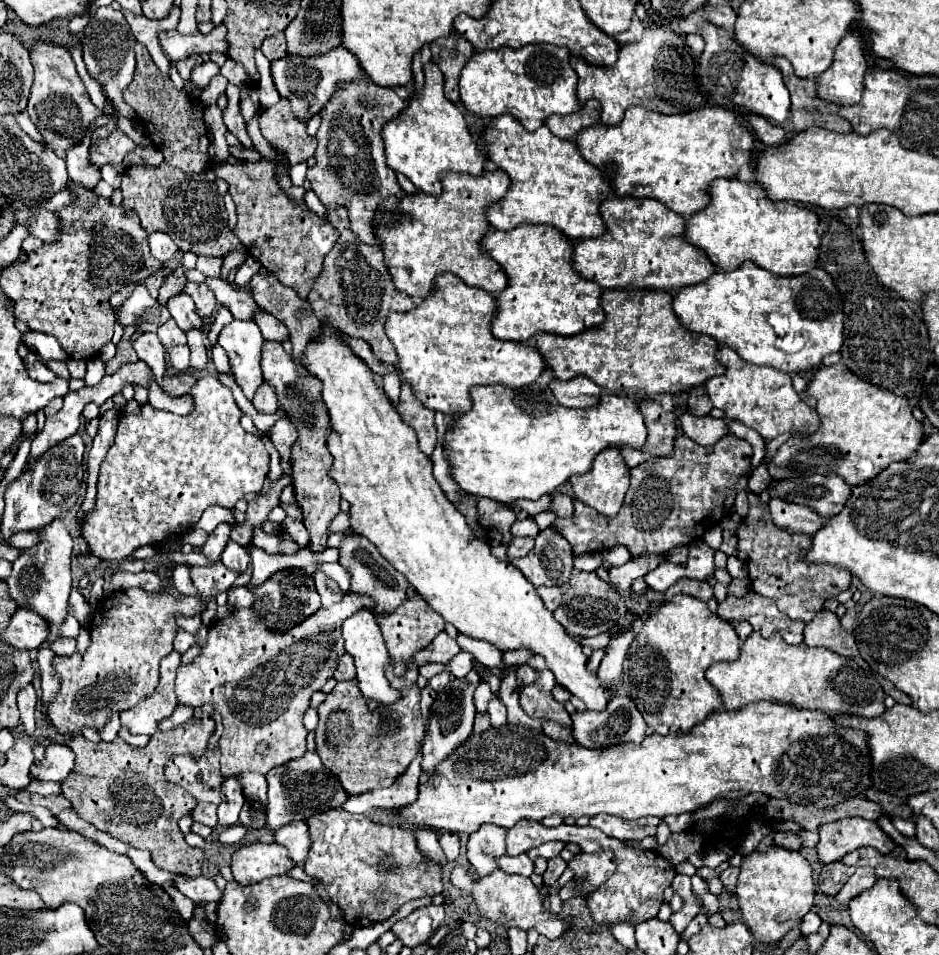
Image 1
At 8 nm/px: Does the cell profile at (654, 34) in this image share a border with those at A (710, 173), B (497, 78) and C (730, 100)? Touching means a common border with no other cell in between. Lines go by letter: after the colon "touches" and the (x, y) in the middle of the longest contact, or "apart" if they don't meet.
A: touches (652, 110)
B: touches (577, 81)
C: touches (697, 77)

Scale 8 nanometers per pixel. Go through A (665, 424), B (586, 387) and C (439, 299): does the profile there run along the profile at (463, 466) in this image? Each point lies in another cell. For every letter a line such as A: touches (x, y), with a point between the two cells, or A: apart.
A: touches (646, 430)
B: touches (571, 406)
C: touches (493, 384)

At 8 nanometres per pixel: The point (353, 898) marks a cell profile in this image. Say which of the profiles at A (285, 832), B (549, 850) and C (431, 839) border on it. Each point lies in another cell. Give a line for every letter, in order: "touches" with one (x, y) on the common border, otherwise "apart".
A: touches (309, 839)
B: apart
C: touches (421, 852)

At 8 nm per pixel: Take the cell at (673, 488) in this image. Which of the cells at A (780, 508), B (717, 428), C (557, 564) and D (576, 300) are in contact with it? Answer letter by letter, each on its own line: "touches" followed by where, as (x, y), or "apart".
A: apart
B: touches (704, 445)
C: touches (565, 539)
D: apart

